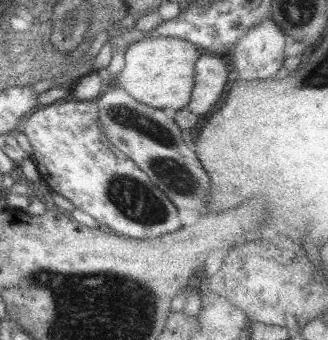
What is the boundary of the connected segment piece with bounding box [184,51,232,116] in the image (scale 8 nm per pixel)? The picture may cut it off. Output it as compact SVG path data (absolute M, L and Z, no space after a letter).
M202 52L194 64L194 86L190 101L184 106L197 116L209 112L223 94L223 86L229 82L232 74L225 68L221 56Z

